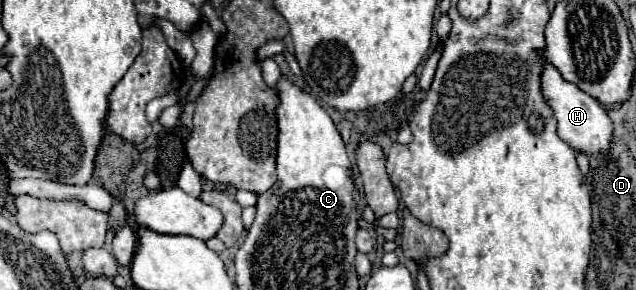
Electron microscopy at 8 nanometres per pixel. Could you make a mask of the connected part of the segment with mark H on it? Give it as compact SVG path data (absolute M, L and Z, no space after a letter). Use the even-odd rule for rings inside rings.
M545 64L545 70L541 74L541 88L543 88L545 100L555 112L557 134L563 142L567 142L577 152L585 152L587 156L603 156L609 152L611 140L613 140L613 120L595 98L589 98L575 84L565 82L559 70L551 64Z

